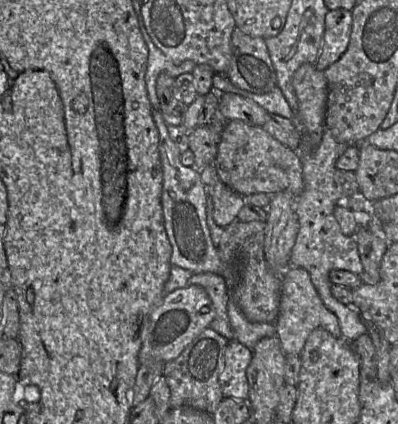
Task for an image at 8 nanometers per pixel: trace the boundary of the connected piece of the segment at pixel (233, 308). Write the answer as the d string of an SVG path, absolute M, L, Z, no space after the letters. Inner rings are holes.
M232 300L228 302L228 317L234 340L244 344L252 351L261 339L276 335L275 323L249 321Z

